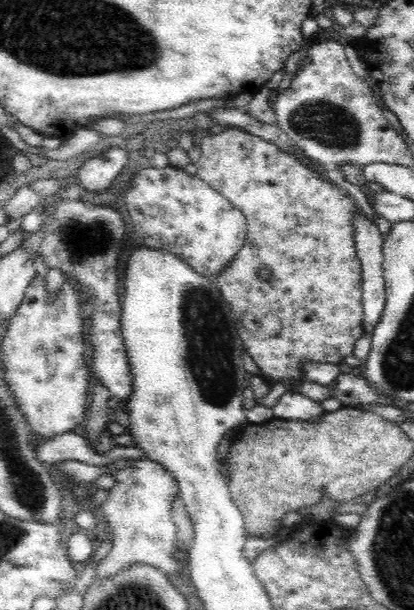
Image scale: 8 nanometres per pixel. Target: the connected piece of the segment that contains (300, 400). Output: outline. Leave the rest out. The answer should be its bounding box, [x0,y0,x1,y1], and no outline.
[273,390,324,424]

